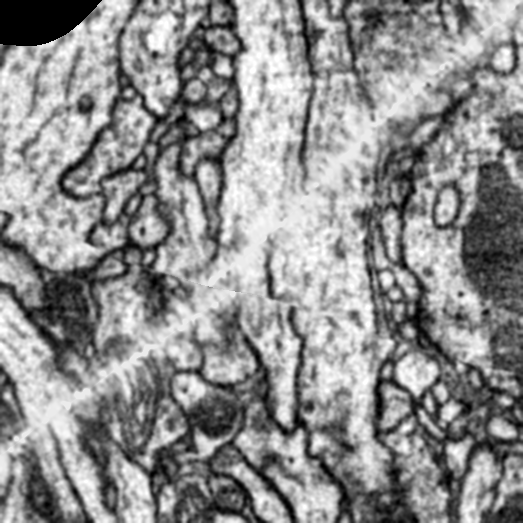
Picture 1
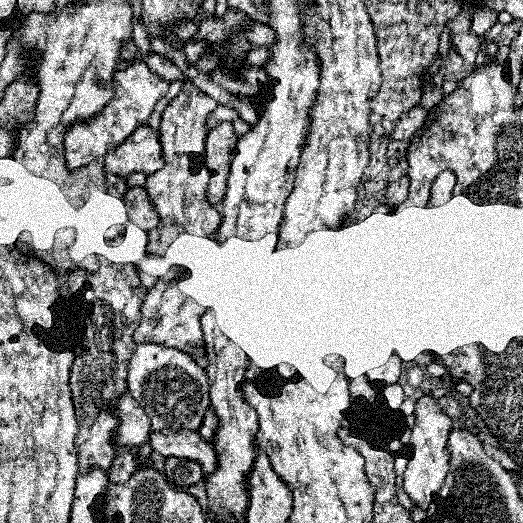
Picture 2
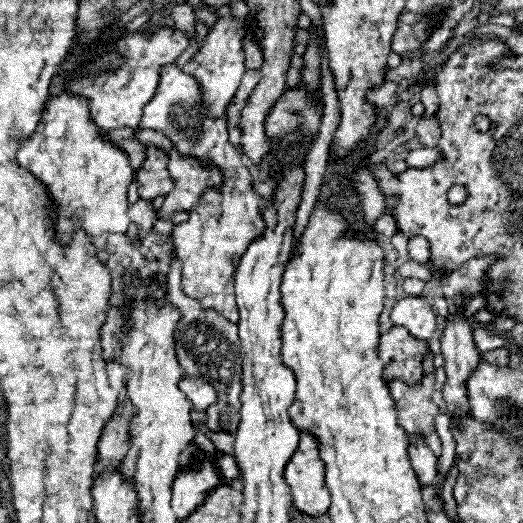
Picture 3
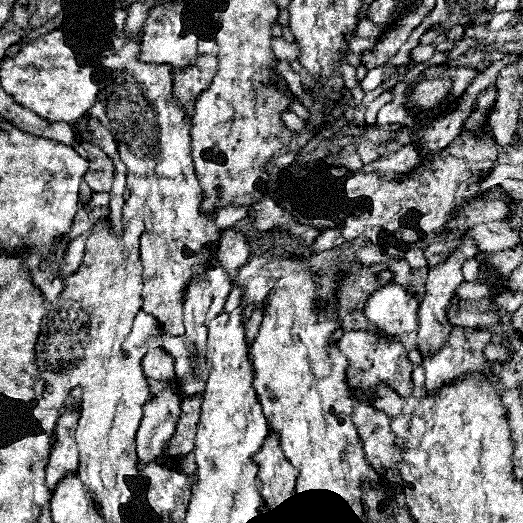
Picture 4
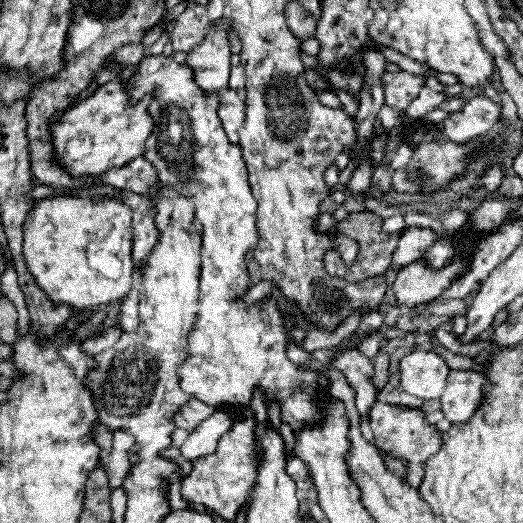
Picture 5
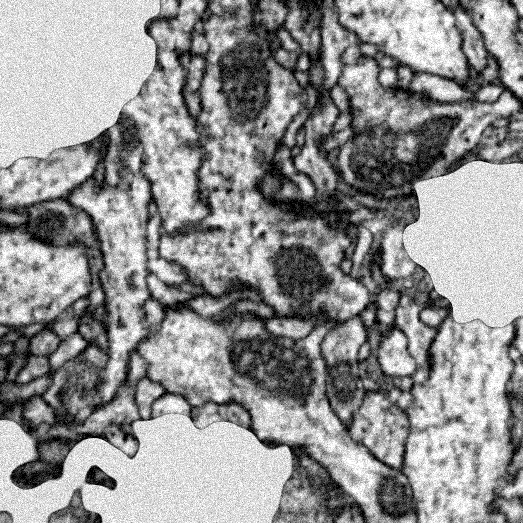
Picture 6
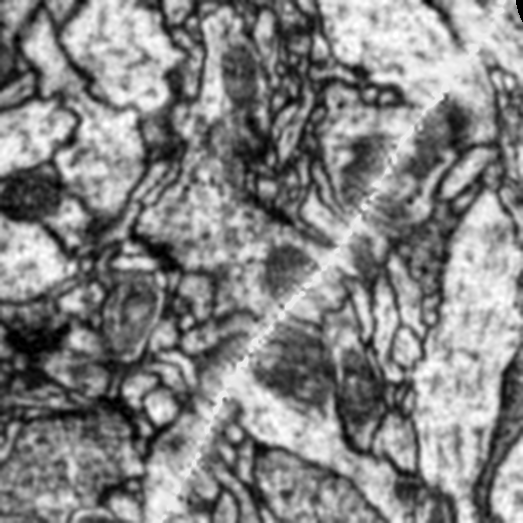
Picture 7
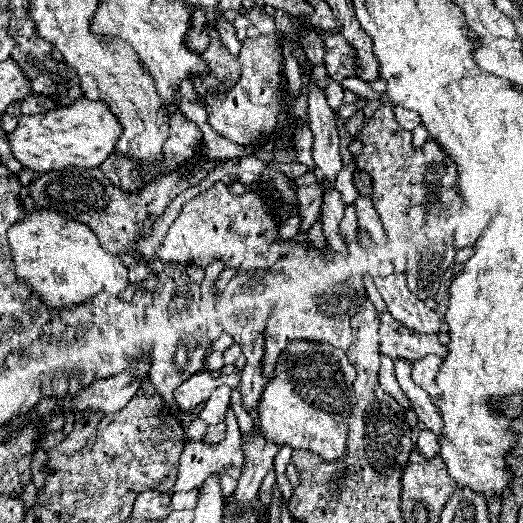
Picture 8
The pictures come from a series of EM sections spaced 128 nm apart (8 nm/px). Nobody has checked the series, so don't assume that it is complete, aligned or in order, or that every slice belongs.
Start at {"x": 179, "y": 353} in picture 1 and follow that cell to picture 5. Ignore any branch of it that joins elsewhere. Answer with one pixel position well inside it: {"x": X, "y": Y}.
{"x": 235, "y": 348}

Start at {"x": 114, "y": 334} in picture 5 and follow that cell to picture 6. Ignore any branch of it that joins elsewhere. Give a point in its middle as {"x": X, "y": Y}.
{"x": 38, "y": 366}

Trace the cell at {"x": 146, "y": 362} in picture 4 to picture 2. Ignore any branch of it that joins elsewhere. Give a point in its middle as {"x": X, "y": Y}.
{"x": 185, "y": 443}

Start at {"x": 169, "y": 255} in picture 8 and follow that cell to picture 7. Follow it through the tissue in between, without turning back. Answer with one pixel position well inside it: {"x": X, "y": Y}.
{"x": 261, "y": 262}

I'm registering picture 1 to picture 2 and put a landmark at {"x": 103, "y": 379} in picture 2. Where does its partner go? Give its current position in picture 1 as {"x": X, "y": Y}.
{"x": 146, "y": 405}

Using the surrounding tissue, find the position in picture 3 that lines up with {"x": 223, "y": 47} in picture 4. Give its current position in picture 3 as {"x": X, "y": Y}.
{"x": 263, "y": 50}

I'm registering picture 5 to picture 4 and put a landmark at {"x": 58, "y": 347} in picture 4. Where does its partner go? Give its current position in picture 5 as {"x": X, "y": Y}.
{"x": 125, "y": 387}

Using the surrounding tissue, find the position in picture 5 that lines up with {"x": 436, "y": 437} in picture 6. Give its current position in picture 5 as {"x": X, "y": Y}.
{"x": 463, "y": 465}

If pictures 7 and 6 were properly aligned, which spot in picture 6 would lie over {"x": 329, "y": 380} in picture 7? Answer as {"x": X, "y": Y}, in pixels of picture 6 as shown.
{"x": 320, "y": 390}

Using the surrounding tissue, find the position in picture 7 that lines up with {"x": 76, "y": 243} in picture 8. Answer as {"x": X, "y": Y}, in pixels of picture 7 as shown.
{"x": 22, "y": 254}

